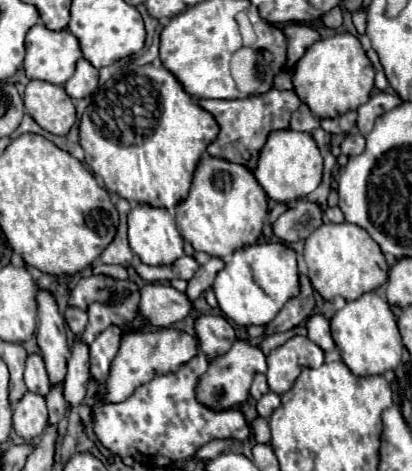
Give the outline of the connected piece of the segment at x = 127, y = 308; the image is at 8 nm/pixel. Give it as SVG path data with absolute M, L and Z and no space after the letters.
M135 291L123 299L117 305L105 305L105 303L93 303L87 313L89 313L89 327L81 334L79 339L90 345L101 331L105 331L111 325L127 325L127 321L133 321L136 316L140 299L140 291Z

